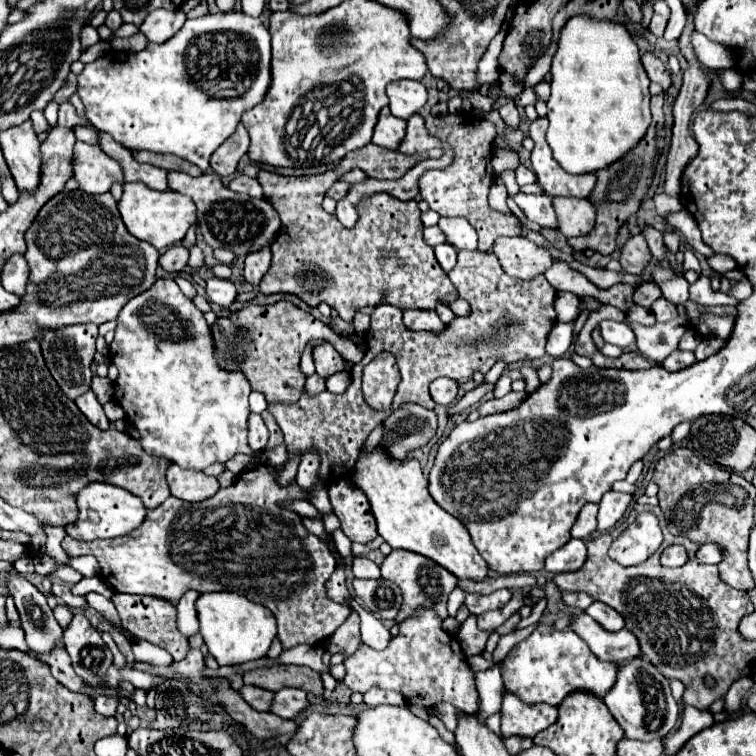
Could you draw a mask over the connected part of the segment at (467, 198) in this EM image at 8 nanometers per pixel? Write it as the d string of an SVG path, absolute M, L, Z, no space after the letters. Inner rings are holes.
M456 113L446 115L442 119L428 115L426 117L428 133L440 141L446 141L452 151L454 159L446 169L428 169L424 175L420 175L420 195L430 205L432 211L436 211L442 217L464 217L468 223L476 229L480 237L480 251L488 251L496 237L500 235L520 235L522 227L516 223L514 215L504 215L488 205L488 191L492 185L492 175L488 173L490 155L492 155L492 143L496 137L496 129L492 123L482 121L480 117L474 117L470 113Z

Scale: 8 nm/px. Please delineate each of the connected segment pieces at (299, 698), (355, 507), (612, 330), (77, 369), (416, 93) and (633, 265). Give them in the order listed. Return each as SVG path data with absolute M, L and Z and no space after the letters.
M280 689L272 701L272 713L284 719L296 719L298 713L310 707L308 693L304 689Z
M340 479L328 487L328 495L334 515L340 519L342 531L350 541L368 543L378 535L368 499L358 487L348 479Z
M602 321L600 323L602 337L606 343L618 345L622 349L630 349L636 345L636 335L628 323L616 323L616 321Z
M92 323L72 325L72 327L44 333L44 339L40 345L42 345L46 365L68 399L76 399L86 391L90 391L90 381L92 381L90 363L96 353L96 337L98 337L98 325L92 325Z
M398 79L386 87L388 93L388 107L394 117L410 119L416 115L428 101L428 91L420 81L412 79Z
M632 235L626 241L626 245L620 249L620 265L624 275L626 273L640 275L650 261L652 261L652 253L642 235Z

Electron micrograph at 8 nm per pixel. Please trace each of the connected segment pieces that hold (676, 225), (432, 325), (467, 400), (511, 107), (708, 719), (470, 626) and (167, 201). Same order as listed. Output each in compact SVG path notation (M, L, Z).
M686 209L676 211L676 213L668 213L664 219L666 219L666 223L668 223L674 231L677 230L686 237L686 241L692 245L694 251L698 251L698 253L704 255L704 257L712 257L712 255L714 255L714 251L702 241L700 229L698 229L696 221L692 219L692 215L690 215Z
M408 309L408 311L402 311L402 321L412 331L424 331L424 329L428 329L428 331L442 331L444 329L444 323L436 315L436 311Z
M483 384L468 392L454 407L450 408L448 414L454 415L477 404L481 398L488 392L493 391L495 385Z
M508 101L508 103L506 103L504 107L501 107L498 112L508 125L512 125L512 127L519 126L520 115L518 109L516 109L516 105L514 105L514 101Z
M686 707L684 713L682 713L680 729L664 741L666 755L676 753L692 735L696 735L698 731L710 727L712 723L714 723L714 719L712 719L710 711L700 711L700 709L694 709L694 707Z
M470 615L464 623L460 623L456 639L460 641L460 645L462 645L466 655L474 655L474 653L482 653L484 651L488 633L478 631L478 627L476 627L476 615Z
M124 183L124 195L118 201L118 209L120 209L126 229L136 239L148 241L156 249L164 249L174 243L180 243L184 239L190 223L196 221L196 207L194 207L192 199L188 199L186 195L180 195L172 189L152 191L150 187L144 187L144 183Z

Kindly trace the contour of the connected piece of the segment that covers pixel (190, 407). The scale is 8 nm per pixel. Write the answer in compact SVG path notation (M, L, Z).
M156 279L148 291L136 295L122 307L108 357L118 367L114 401L124 409L126 423L138 429L144 451L196 471L202 471L212 463L226 463L236 453L248 455L246 421L250 415L250 383L244 379L242 371L224 371L216 363L212 329L206 323L204 313L180 291L176 281Z

